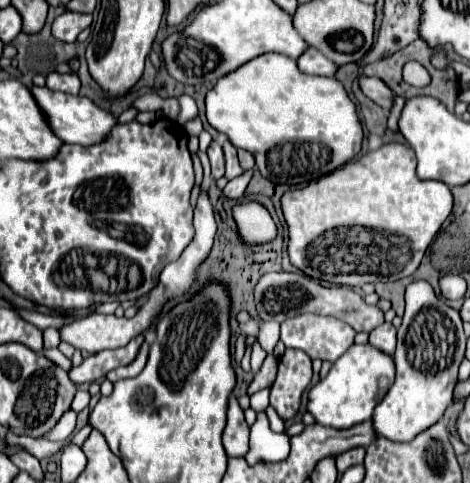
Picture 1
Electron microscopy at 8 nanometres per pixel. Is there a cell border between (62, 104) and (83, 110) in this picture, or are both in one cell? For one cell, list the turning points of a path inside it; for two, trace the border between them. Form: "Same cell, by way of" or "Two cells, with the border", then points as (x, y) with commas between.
Same cell, by way of (68, 107)

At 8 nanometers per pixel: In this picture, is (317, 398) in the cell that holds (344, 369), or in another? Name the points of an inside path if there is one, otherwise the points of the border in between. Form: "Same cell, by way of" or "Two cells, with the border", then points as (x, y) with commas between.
Same cell, by way of (330, 398)

